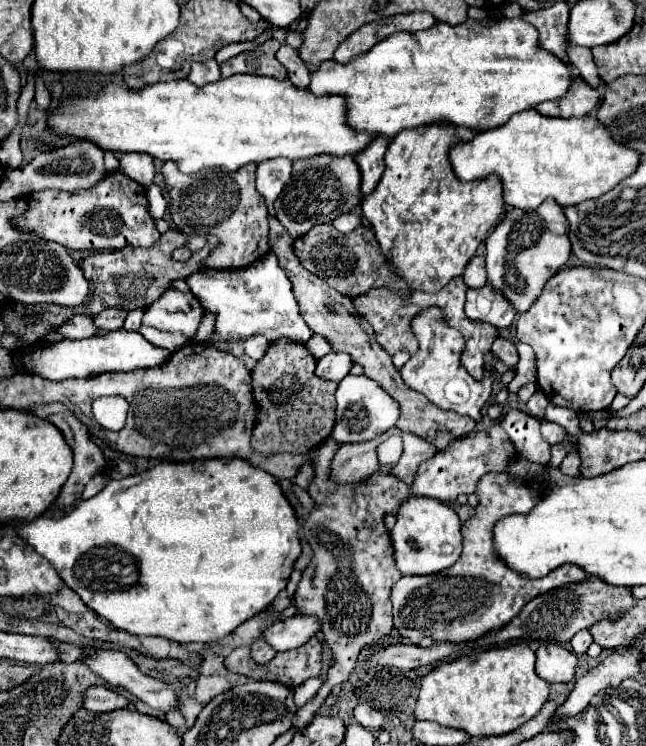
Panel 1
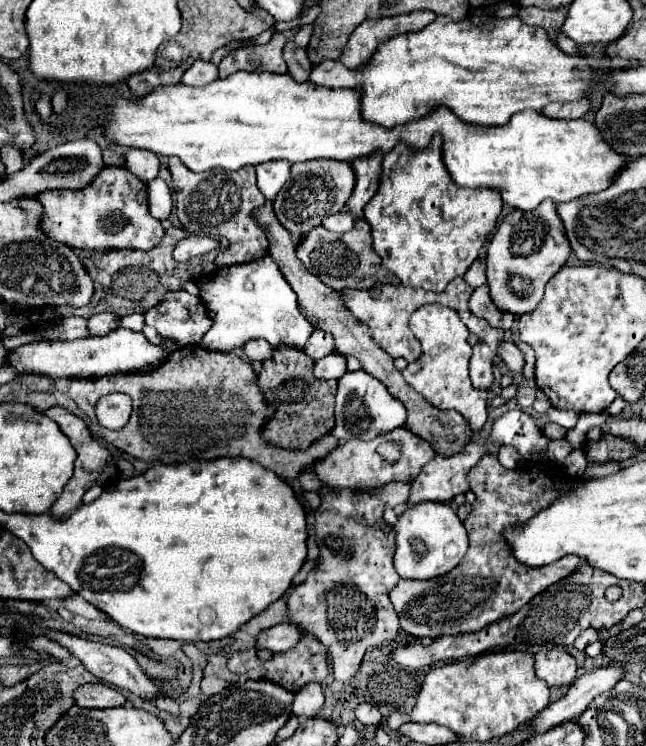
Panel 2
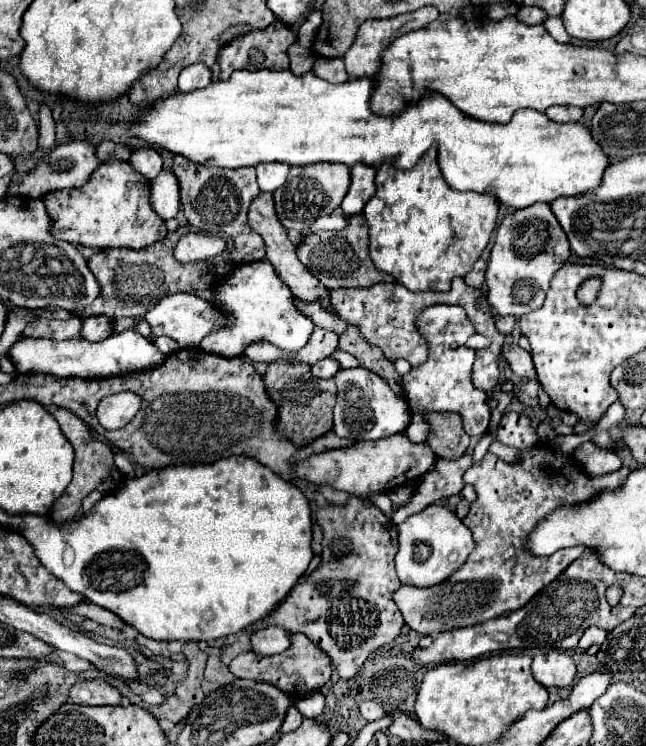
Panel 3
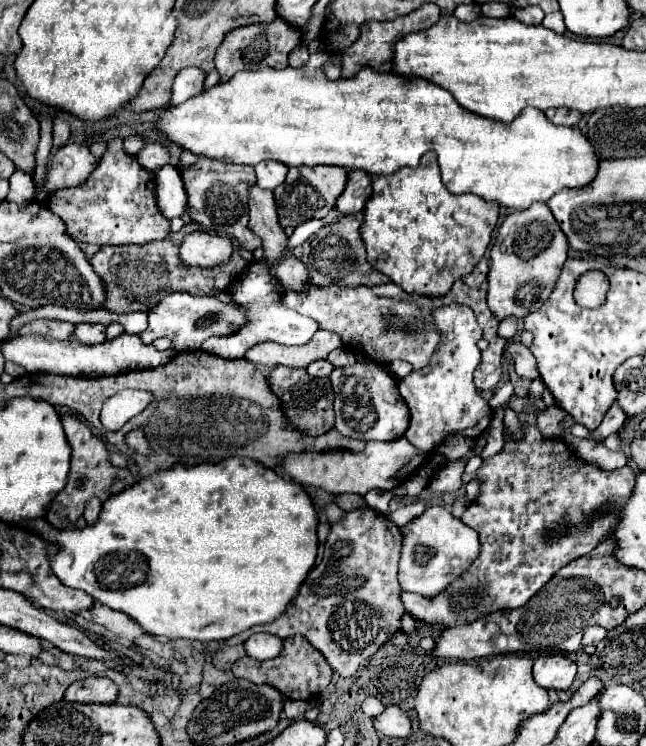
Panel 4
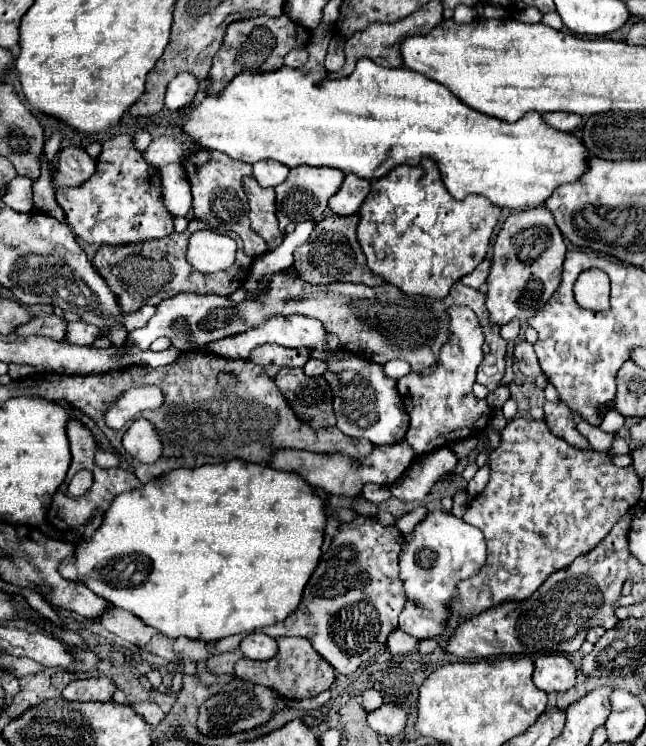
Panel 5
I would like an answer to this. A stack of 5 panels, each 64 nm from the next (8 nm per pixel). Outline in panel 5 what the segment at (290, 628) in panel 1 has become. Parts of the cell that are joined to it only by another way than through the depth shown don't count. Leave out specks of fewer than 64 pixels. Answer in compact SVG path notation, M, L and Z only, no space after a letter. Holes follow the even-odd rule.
M254 632L248 634L242 642L240 642L240 650L246 658L252 660L268 660L276 654L276 640L266 636L264 632Z

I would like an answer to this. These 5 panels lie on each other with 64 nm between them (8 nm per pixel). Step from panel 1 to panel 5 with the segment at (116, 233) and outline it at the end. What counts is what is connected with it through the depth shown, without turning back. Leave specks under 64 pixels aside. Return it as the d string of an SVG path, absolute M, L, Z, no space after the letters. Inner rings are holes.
M130 134L106 140L98 156L96 174L82 186L58 188L56 200L74 234L90 244L134 244L164 238L174 232L174 218L162 198L160 172L134 148Z

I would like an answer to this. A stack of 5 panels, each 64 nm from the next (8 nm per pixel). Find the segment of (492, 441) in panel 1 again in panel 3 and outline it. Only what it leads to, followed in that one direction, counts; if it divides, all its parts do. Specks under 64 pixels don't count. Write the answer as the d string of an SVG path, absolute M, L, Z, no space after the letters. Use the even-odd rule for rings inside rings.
M464 454L458 460L442 460L438 458L432 468L420 478L412 500L406 506L400 506L392 512L392 520L396 524L402 524L408 516L414 516L418 512L422 512L428 504L452 496L452 494L460 494L464 488L462 482L462 474L472 466L472 456Z

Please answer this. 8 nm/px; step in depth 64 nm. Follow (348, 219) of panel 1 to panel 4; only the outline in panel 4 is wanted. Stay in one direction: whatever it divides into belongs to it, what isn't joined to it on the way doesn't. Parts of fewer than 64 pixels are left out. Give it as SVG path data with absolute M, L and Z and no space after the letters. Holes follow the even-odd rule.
M312 220L312 222L306 222L302 226L296 226L292 236L288 238L288 250L294 250L296 246L300 246L302 242L306 242L320 226L324 226L326 222L324 220Z

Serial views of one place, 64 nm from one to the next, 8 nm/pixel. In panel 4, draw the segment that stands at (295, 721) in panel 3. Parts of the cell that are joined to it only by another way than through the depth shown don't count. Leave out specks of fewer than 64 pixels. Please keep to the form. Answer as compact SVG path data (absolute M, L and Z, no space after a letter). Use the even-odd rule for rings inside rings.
M286 700L283 711L288 719L292 721L301 720L307 710L308 702L300 700Z

